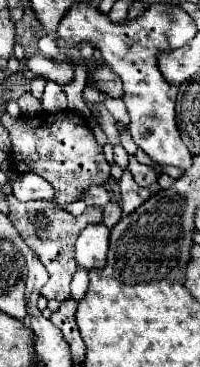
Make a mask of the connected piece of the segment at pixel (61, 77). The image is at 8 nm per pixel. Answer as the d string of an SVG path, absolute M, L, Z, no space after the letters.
M35 52L31 58L25 60L27 68L37 74L37 76L43 76L45 80L51 80L59 86L65 86L69 82L73 82L75 78L75 70L73 66L69 66L65 60L57 60L57 58L47 58L43 56L41 52Z

